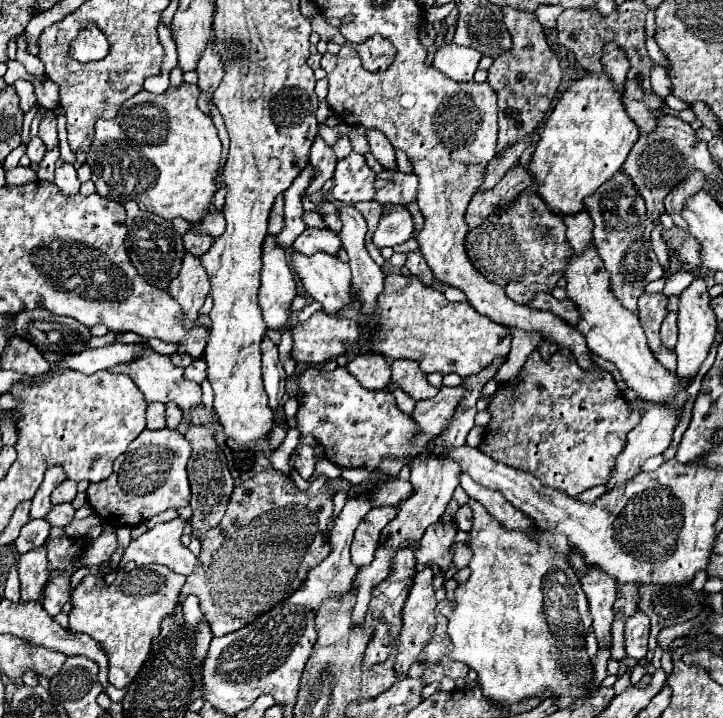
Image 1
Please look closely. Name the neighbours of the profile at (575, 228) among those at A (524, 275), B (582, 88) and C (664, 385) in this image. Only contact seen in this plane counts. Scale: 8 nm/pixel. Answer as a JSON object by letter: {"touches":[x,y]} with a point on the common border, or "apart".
{"A":{"touches":[565,235]},"B":{"touches":[574,213]},"C":{"touches":[584,249]}}

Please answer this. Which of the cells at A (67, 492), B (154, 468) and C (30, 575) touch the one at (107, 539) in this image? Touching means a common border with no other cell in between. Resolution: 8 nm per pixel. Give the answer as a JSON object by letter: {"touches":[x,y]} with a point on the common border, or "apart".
{"A":"apart","B":{"touches":[109,524]},"C":"apart"}

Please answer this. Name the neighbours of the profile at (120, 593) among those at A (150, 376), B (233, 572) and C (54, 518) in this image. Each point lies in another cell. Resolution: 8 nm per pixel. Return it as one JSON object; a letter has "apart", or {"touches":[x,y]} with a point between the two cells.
{"A":"apart","B":{"touches":[179,590]},"C":"apart"}

